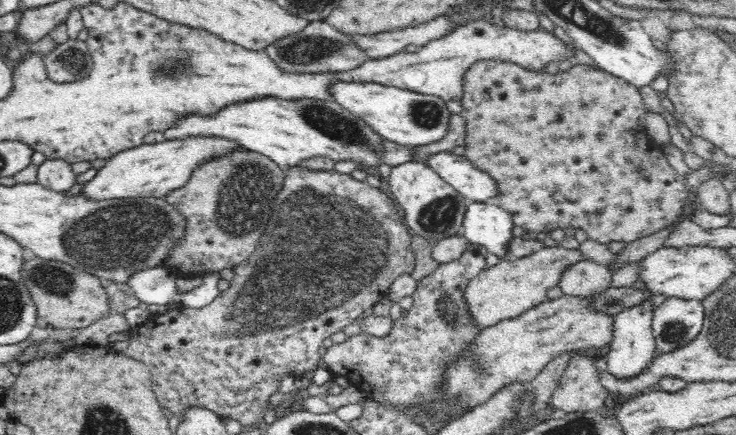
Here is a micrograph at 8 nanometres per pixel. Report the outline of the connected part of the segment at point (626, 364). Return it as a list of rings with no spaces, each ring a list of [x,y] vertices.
[[[638,304],[622,311],[614,317],[614,338],[608,346],[606,354],[608,373],[619,380],[632,380],[632,377],[640,376],[646,372],[652,359],[657,355],[657,344],[653,333],[653,317],[649,305]]]

